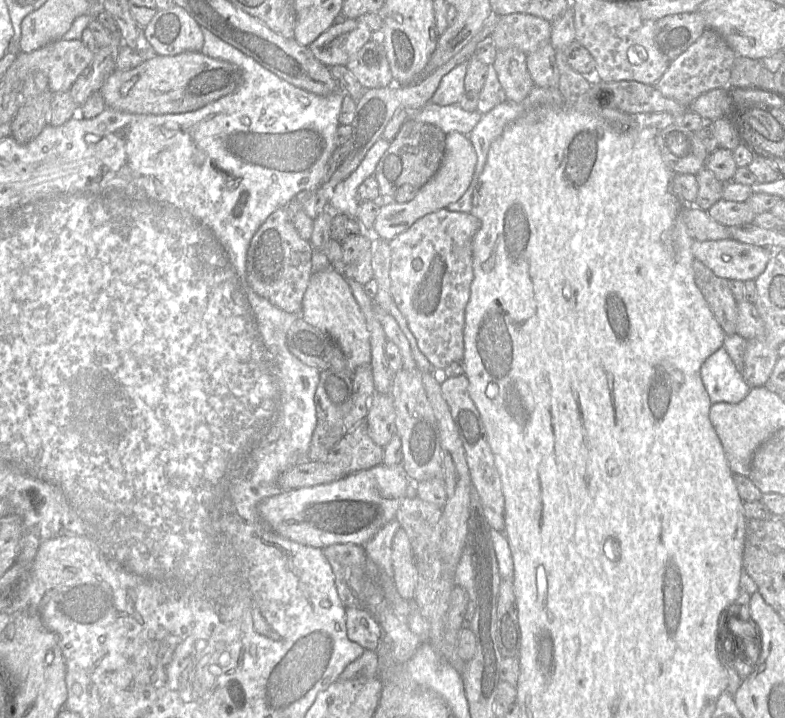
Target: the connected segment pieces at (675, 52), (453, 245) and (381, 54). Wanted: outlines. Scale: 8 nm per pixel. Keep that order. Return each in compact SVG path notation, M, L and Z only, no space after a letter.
M697 11L667 15L656 21L655 41L671 62L687 50L705 29L705 20Z
M442 208L421 217L388 242L391 295L407 320L419 349L436 371L443 371L452 362L462 361L464 355L465 310L473 281L472 240L479 228L479 219L470 213Z
M379 39L368 41L346 67L365 89L394 84L385 48Z

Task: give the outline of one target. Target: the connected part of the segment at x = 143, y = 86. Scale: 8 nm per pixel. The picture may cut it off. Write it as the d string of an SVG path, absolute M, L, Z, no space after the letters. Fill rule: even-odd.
M184 52L174 56L157 55L139 66L121 71L116 69L100 89L106 107L137 114L185 113L233 93L243 82L242 70L230 62L211 58L200 52Z

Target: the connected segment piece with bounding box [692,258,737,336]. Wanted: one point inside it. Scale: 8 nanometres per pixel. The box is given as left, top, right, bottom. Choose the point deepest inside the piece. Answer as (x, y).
(715, 290)

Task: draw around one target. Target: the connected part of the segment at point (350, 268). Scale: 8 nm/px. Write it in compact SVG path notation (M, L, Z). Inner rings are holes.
M372 234L350 237L342 242L344 277L364 285L374 278L371 265Z

